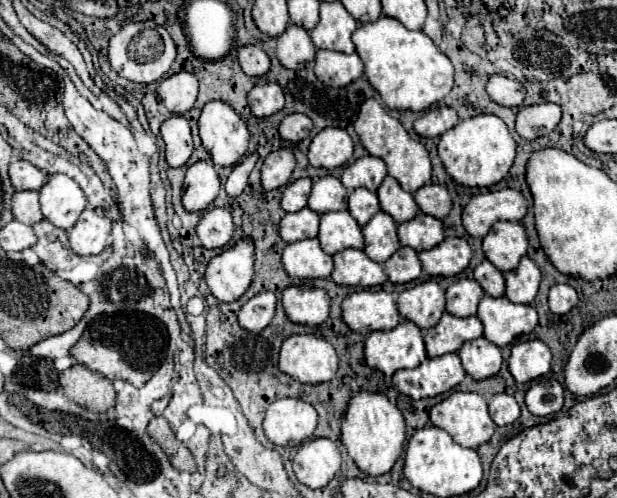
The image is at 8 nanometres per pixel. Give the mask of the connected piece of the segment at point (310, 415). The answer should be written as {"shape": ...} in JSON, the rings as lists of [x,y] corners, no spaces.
{"shape":[[[276,399],[264,415],[264,433],[270,443],[292,447],[314,433],[316,419],[316,409],[306,401]]]}

